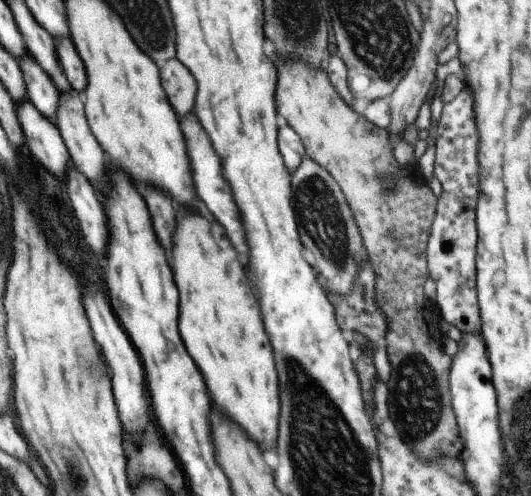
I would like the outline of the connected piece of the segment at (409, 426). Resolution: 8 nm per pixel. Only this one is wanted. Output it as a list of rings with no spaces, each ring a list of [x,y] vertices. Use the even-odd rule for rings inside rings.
[[[277,58],[277,72],[281,72],[281,80],[277,80],[277,114],[287,120],[287,124],[295,131],[304,146],[305,156],[322,166],[332,177],[349,208],[357,225],[367,260],[375,273],[375,302],[388,320],[388,331],[384,338],[384,346],[391,364],[390,379],[386,382],[388,390],[389,418],[397,432],[409,442],[409,448],[424,459],[432,459],[439,455],[457,457],[461,450],[461,440],[457,434],[456,416],[451,405],[451,392],[447,390],[447,372],[451,358],[441,352],[441,344],[435,336],[429,334],[425,324],[425,308],[423,308],[423,292],[421,286],[427,278],[425,266],[425,242],[430,236],[435,198],[432,190],[425,183],[413,184],[407,177],[405,169],[397,164],[389,145],[388,133],[385,129],[371,124],[364,116],[355,113],[339,96],[333,84],[329,84],[329,76],[323,69],[316,69],[303,60],[285,60]],[[387,175],[389,182],[379,180],[379,176]],[[393,186],[393,192],[385,192]]]

